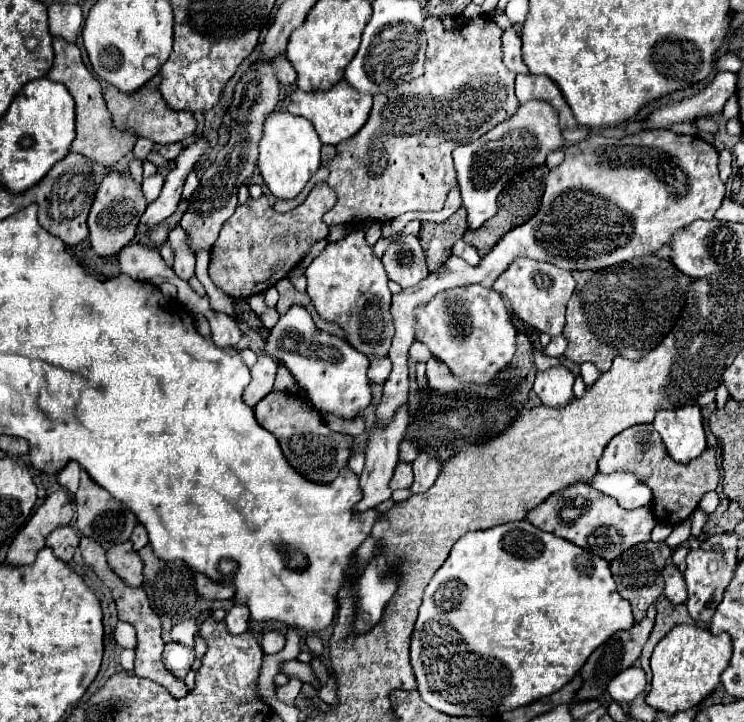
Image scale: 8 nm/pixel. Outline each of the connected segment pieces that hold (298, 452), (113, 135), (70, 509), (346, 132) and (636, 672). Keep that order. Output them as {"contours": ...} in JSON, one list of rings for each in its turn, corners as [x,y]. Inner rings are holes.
{"contours":[[[[272,391],[254,407],[254,413],[256,421],[278,439],[280,449],[288,459],[288,463],[306,479],[316,483],[330,483],[336,479],[338,471],[346,467],[350,457],[352,437],[330,431],[322,423],[320,413],[310,403],[292,395]]],[[[54,37],[54,53],[56,53],[56,59],[54,59],[54,65],[46,77],[50,81],[58,81],[58,83],[66,85],[66,89],[70,91],[70,95],[76,101],[76,139],[72,143],[72,151],[80,153],[88,159],[94,159],[106,167],[112,167],[120,157],[124,157],[128,151],[132,151],[136,135],[130,131],[118,131],[112,125],[112,117],[106,109],[100,83],[86,69],[76,43],[70,43],[62,37]]],[[[60,489],[46,497],[46,501],[36,509],[32,519],[14,537],[6,563],[8,565],[30,565],[36,559],[36,553],[44,547],[44,539],[50,531],[60,525],[68,525],[74,517],[74,503],[68,491]]],[[[340,79],[328,91],[310,91],[310,93],[306,93],[302,89],[292,91],[288,111],[294,115],[300,115],[300,117],[306,117],[314,125],[322,143],[338,145],[338,143],[350,139],[352,135],[356,135],[356,131],[360,131],[360,127],[368,119],[370,107],[372,107],[372,97],[360,95],[356,89],[352,89],[348,85],[348,81]]],[[[628,667],[620,671],[612,683],[608,683],[608,693],[618,703],[630,703],[646,689],[646,675],[640,667]]]]}

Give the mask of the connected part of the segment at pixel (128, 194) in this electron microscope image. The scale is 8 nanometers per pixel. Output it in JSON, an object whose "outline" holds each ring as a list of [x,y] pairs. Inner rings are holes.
{"outline":[[[110,171],[102,183],[98,185],[90,215],[88,215],[88,227],[90,227],[90,243],[92,249],[100,255],[100,257],[108,257],[108,255],[116,255],[116,251],[120,251],[120,247],[128,245],[134,235],[136,235],[136,225],[140,221],[140,215],[146,209],[146,197],[142,193],[140,183],[136,183],[130,173],[118,173],[118,171]]]}

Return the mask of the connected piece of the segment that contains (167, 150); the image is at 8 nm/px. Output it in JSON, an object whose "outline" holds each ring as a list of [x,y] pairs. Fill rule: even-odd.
{"outline":[[[170,143],[170,145],[160,147],[158,153],[160,153],[162,157],[166,157],[166,159],[176,159],[176,157],[182,153],[182,149],[184,149],[184,143]]]}

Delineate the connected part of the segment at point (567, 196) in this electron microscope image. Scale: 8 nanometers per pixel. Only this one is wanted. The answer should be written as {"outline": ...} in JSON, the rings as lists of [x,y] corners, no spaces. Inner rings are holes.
{"outline":[[[640,131],[640,133],[634,133],[634,135],[626,135],[626,137],[622,137],[622,139],[606,139],[606,137],[600,137],[600,135],[590,135],[590,137],[586,137],[584,141],[576,143],[576,145],[564,147],[564,161],[562,161],[558,167],[550,169],[550,173],[548,173],[548,177],[544,179],[544,183],[546,183],[546,189],[544,189],[544,195],[542,195],[542,203],[540,203],[538,213],[536,213],[528,223],[522,223],[522,225],[510,229],[510,231],[496,243],[496,247],[494,247],[486,257],[482,257],[482,261],[480,261],[476,267],[464,263],[464,259],[460,259],[460,257],[456,257],[456,255],[450,255],[450,259],[448,259],[438,271],[430,273],[428,279],[424,279],[424,281],[418,283],[416,287],[402,289],[400,295],[394,295],[394,297],[392,297],[392,317],[394,317],[394,327],[396,327],[396,335],[394,335],[392,347],[390,347],[390,351],[388,351],[388,355],[390,355],[390,359],[392,359],[392,373],[390,373],[388,381],[384,383],[384,397],[382,397],[382,401],[380,401],[378,409],[376,409],[376,421],[378,421],[378,423],[386,423],[388,419],[392,419],[392,415],[396,413],[396,407],[400,407],[400,405],[406,401],[406,397],[408,397],[408,357],[406,357],[406,355],[408,355],[408,347],[412,345],[412,339],[414,339],[416,309],[418,309],[418,307],[424,307],[426,303],[430,303],[438,293],[442,293],[442,291],[446,291],[446,289],[454,289],[454,287],[468,287],[468,285],[472,285],[472,283],[490,289],[492,283],[496,281],[496,277],[500,277],[502,271],[508,269],[508,265],[510,265],[512,259],[516,259],[516,257],[530,257],[530,259],[536,259],[536,261],[552,263],[552,265],[556,265],[556,267],[560,267],[560,269],[566,269],[566,271],[576,271],[576,269],[604,269],[604,267],[612,267],[612,265],[616,265],[616,263],[634,259],[634,257],[642,257],[642,255],[654,253],[656,249],[660,249],[662,245],[666,245],[668,239],[672,237],[672,233],[678,231],[680,227],[690,225],[690,223],[696,221],[696,219],[712,219],[716,207],[720,207],[720,201],[722,201],[724,195],[726,195],[726,187],[724,187],[724,183],[722,183],[720,177],[718,177],[718,151],[714,149],[714,145],[706,143],[704,139],[700,139],[700,137],[696,137],[696,135],[676,135],[676,133],[672,133],[672,131]]]}

